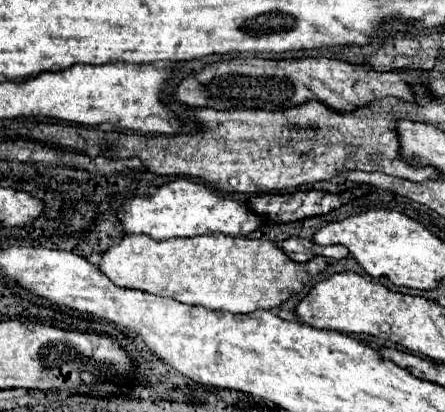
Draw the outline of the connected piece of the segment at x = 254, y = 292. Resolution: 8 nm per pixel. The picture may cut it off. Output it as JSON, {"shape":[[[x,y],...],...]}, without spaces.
{"shape":[[[126,234],[120,244],[112,246],[102,254],[100,270],[122,288],[136,288],[142,292],[168,296],[180,300],[184,304],[200,304],[208,310],[226,310],[232,314],[248,314],[254,310],[270,310],[284,304],[290,296],[298,294],[312,278],[324,272],[328,266],[328,258],[316,256],[310,262],[298,264],[292,262],[278,244],[270,240],[252,240],[252,238],[234,238],[222,234],[202,234],[194,238],[168,238],[154,240],[144,234]]]}

